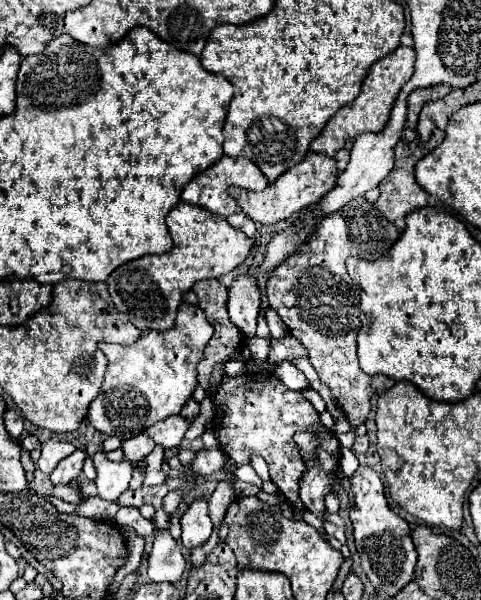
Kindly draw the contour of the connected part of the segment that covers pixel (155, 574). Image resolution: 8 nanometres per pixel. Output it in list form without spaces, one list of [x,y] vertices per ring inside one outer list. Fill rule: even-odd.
[[[160,530],[154,538],[154,546],[148,558],[148,576],[152,582],[176,584],[182,578],[186,560],[180,552],[178,542],[168,530]]]

